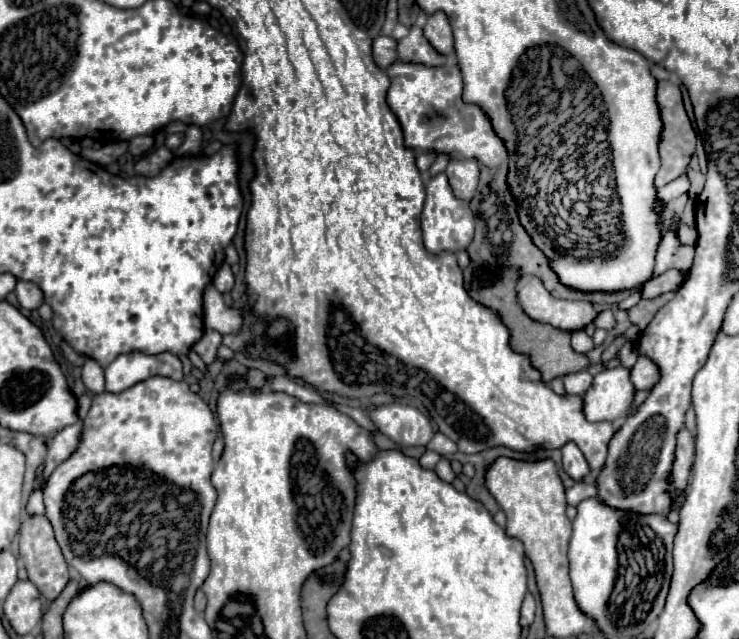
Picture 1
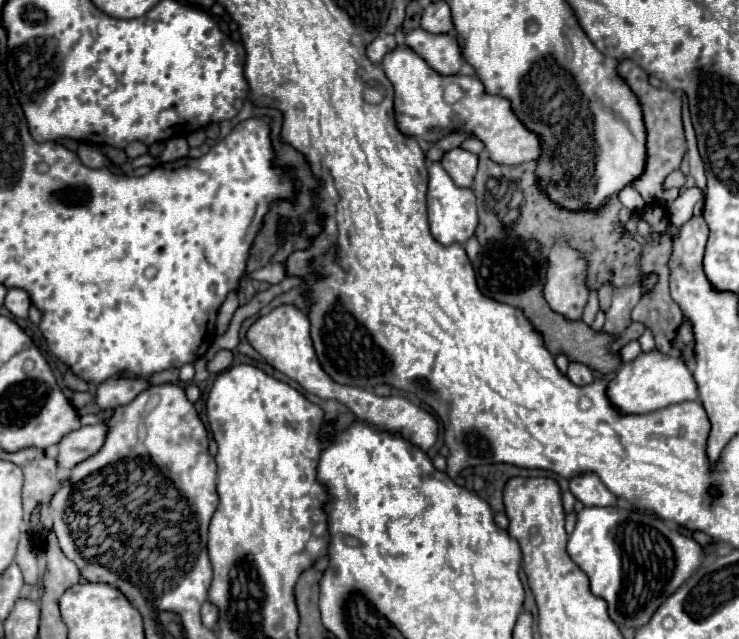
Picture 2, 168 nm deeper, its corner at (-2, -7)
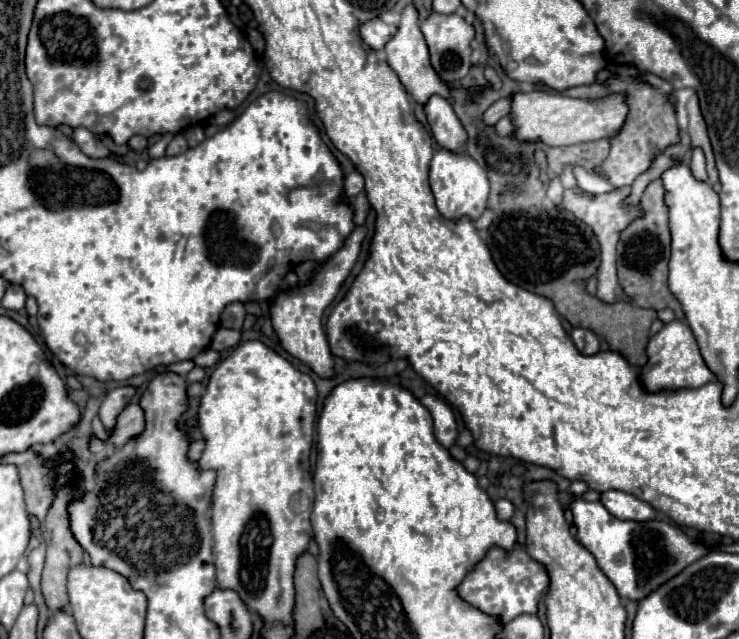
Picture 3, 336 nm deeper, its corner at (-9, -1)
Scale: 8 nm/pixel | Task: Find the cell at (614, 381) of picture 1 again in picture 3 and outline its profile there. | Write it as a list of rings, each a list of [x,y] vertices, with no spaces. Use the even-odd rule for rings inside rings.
[[[672,320],[666,324],[656,336],[650,338],[646,348],[648,362],[640,370],[638,378],[646,392],[664,392],[664,390],[684,390],[684,388],[700,388],[714,380],[714,374],[706,368],[696,338],[690,326],[682,320]]]

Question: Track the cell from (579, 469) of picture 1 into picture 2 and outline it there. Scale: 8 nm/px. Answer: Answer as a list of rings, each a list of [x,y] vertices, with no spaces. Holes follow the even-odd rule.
[[[583,474],[569,480],[569,490],[585,506],[615,506],[617,496],[611,494],[597,474]]]

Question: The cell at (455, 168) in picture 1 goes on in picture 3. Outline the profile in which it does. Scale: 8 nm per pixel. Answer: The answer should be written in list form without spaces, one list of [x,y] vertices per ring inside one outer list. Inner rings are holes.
[[[432,96],[424,106],[424,110],[430,122],[430,130],[440,148],[460,152],[468,142],[468,134],[460,124],[458,116],[454,114],[452,104],[440,96]]]

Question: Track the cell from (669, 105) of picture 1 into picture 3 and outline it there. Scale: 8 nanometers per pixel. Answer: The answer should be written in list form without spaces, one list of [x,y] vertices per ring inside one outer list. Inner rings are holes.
[[[608,66],[610,78],[606,82],[594,82],[590,86],[578,86],[564,94],[572,98],[582,100],[602,100],[610,94],[622,94],[628,104],[628,116],[624,120],[624,126],[610,136],[610,154],[602,166],[602,172],[606,174],[608,182],[614,186],[632,186],[632,182],[644,174],[652,162],[672,144],[680,142],[680,130],[676,122],[676,106],[670,100],[670,96],[646,82],[638,80],[640,70],[636,66]]]

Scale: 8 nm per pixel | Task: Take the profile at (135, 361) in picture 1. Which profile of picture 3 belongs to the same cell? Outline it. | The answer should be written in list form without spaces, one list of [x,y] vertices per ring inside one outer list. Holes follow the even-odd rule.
[[[118,386],[106,394],[100,406],[100,420],[106,430],[112,430],[116,422],[116,414],[120,414],[120,410],[124,410],[124,406],[128,406],[134,396],[136,396],[134,386]]]

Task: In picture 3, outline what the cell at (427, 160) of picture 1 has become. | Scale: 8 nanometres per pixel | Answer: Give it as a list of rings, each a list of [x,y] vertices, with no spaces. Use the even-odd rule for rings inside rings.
[[[502,98],[502,100],[494,102],[494,104],[482,114],[482,120],[484,120],[484,124],[494,126],[500,118],[504,118],[504,116],[508,114],[508,110],[510,110],[510,98]]]

